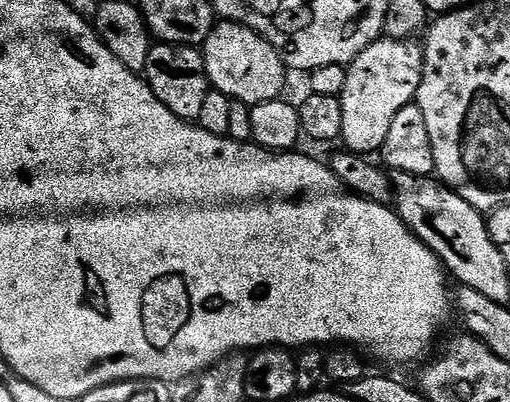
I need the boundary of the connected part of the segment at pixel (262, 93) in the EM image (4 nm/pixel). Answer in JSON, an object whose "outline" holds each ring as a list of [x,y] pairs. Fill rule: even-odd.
{"outline":[[[219,22],[212,28],[201,45],[203,61],[211,87],[225,94],[232,102],[241,104],[260,104],[278,100],[284,95],[288,69],[279,51],[267,40],[246,24],[238,22]]]}

